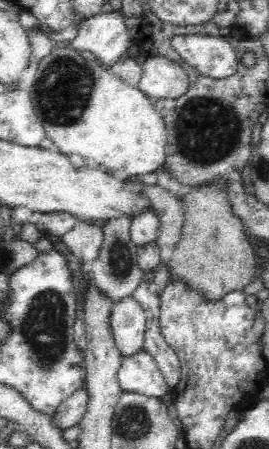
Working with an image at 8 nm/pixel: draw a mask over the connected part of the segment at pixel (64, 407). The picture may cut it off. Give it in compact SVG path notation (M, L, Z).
M80 388L70 399L63 400L49 415L50 424L64 432L72 426L76 426L84 414L86 414L88 406L88 393L86 388Z

